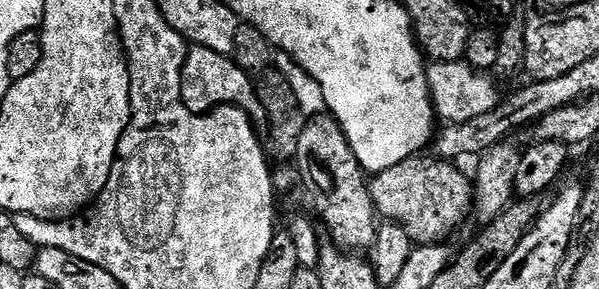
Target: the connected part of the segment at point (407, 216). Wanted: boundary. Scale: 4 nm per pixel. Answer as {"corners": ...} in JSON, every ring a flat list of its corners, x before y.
{"corners":[[422,154,408,157,392,167,382,168,369,179,371,196,376,212,384,220,396,223,408,234,415,245,442,244,463,223,463,218,473,211,473,183,463,171,458,171,454,162,438,157,423,159]]}

